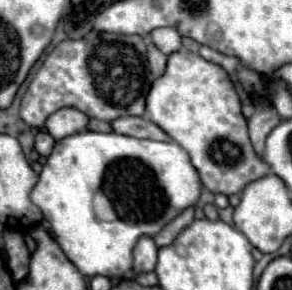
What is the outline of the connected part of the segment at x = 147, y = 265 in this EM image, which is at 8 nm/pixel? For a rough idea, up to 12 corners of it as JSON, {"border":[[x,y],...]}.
{"border":[[145,236],[133,248],[133,274],[153,272],[157,246]]}

